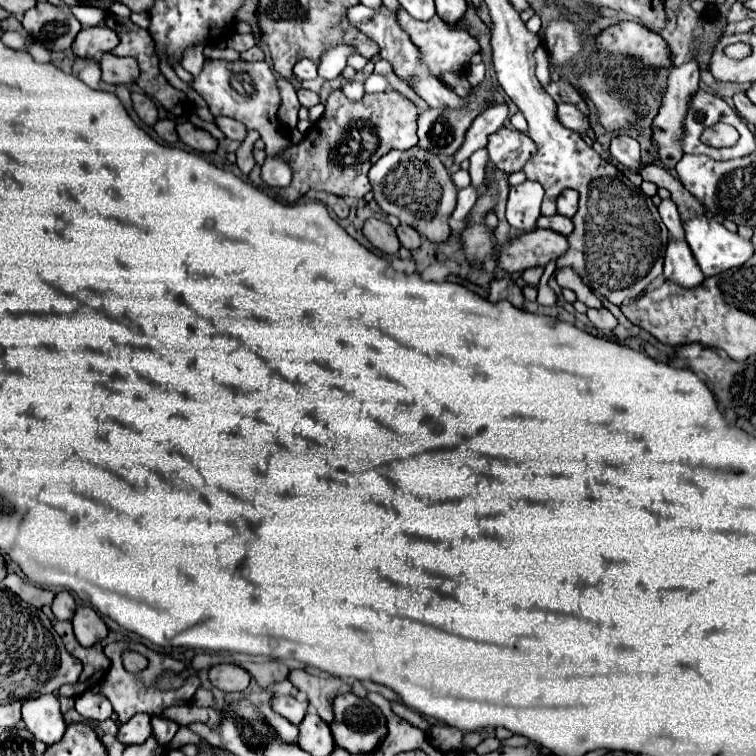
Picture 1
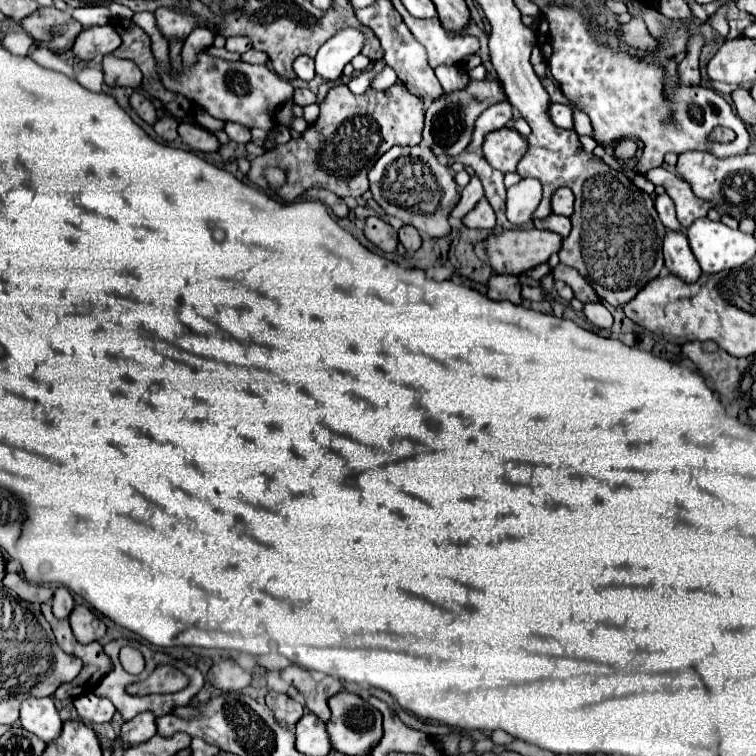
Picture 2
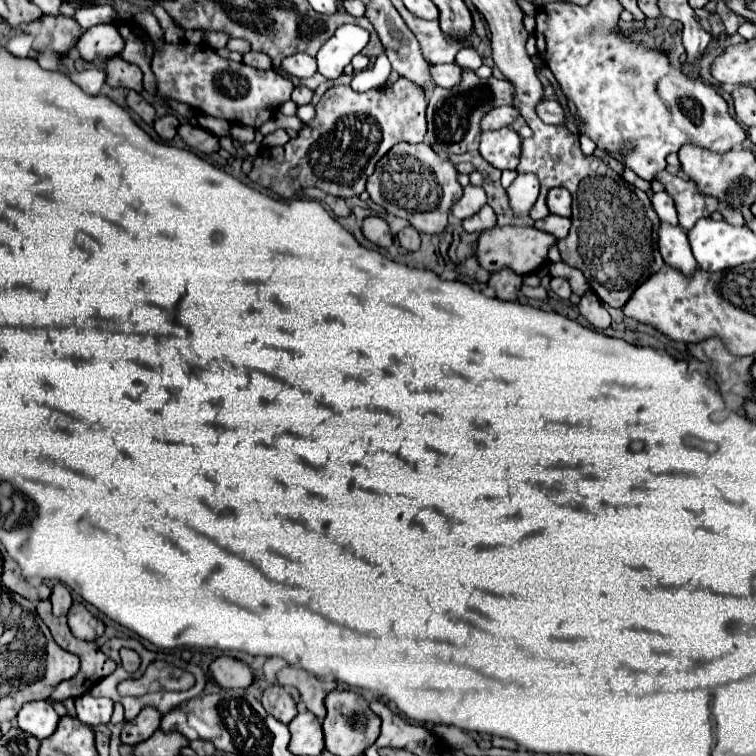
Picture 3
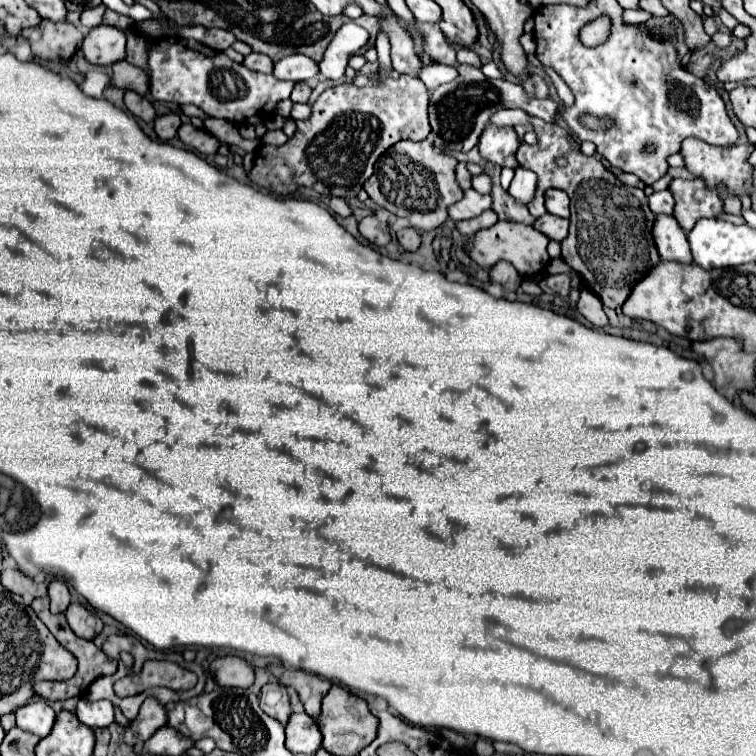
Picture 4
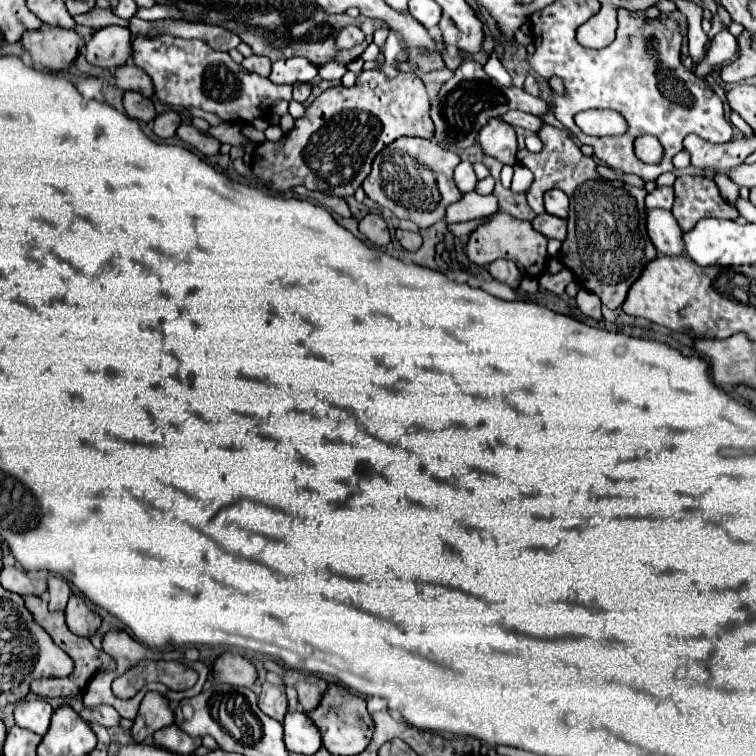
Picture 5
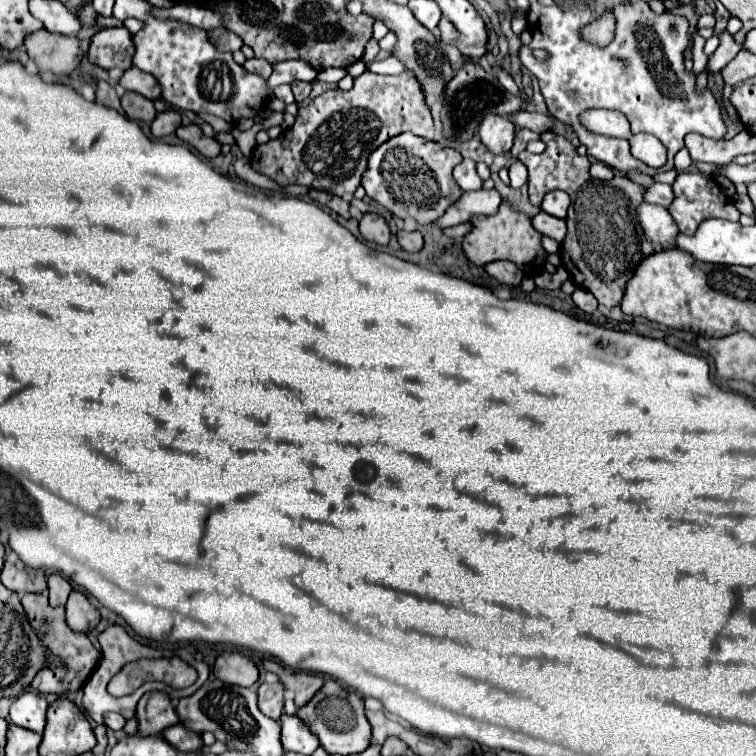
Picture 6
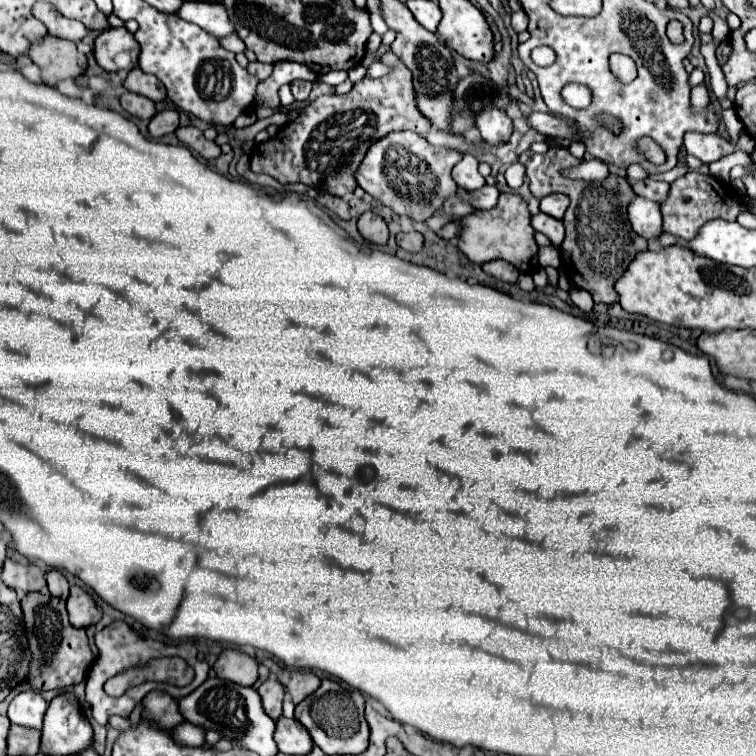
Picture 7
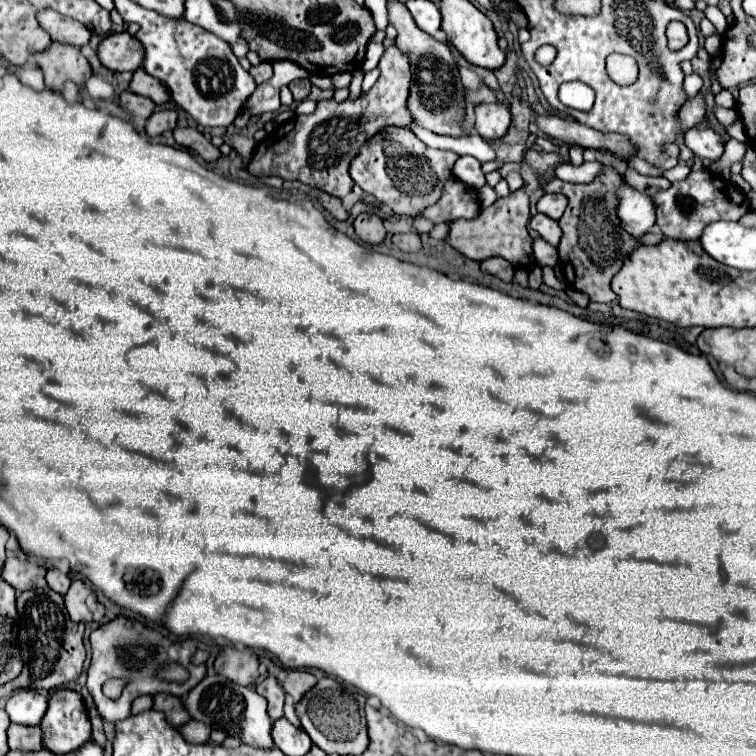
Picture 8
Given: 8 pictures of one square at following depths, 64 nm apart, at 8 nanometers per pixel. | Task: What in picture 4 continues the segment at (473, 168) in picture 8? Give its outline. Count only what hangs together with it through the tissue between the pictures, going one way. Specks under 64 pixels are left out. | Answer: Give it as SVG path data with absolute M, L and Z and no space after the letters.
M460 162L458 168L456 168L456 180L458 180L458 184L460 184L462 190L468 190L468 188L472 186L472 184L470 184L472 174L466 170L466 164L464 164L464 162Z

